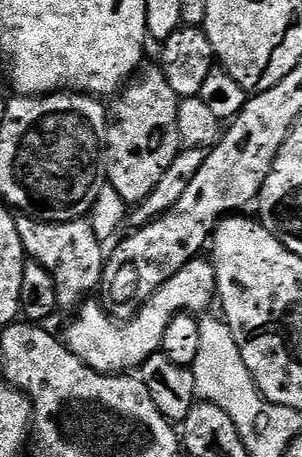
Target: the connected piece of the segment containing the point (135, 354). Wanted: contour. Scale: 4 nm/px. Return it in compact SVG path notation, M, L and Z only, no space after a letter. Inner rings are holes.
M195 259L189 261L183 269L176 271L168 283L164 283L148 299L135 317L125 322L122 329L114 329L115 322L97 300L87 300L73 314L70 326L66 329L64 343L84 364L101 373L115 375L137 370L145 361L162 348L164 330L178 313L202 315L210 304L215 304L218 283L214 278L214 266L209 260ZM98 304L98 305L97 305ZM206 309L206 310L205 310ZM114 324L114 325L113 325Z

